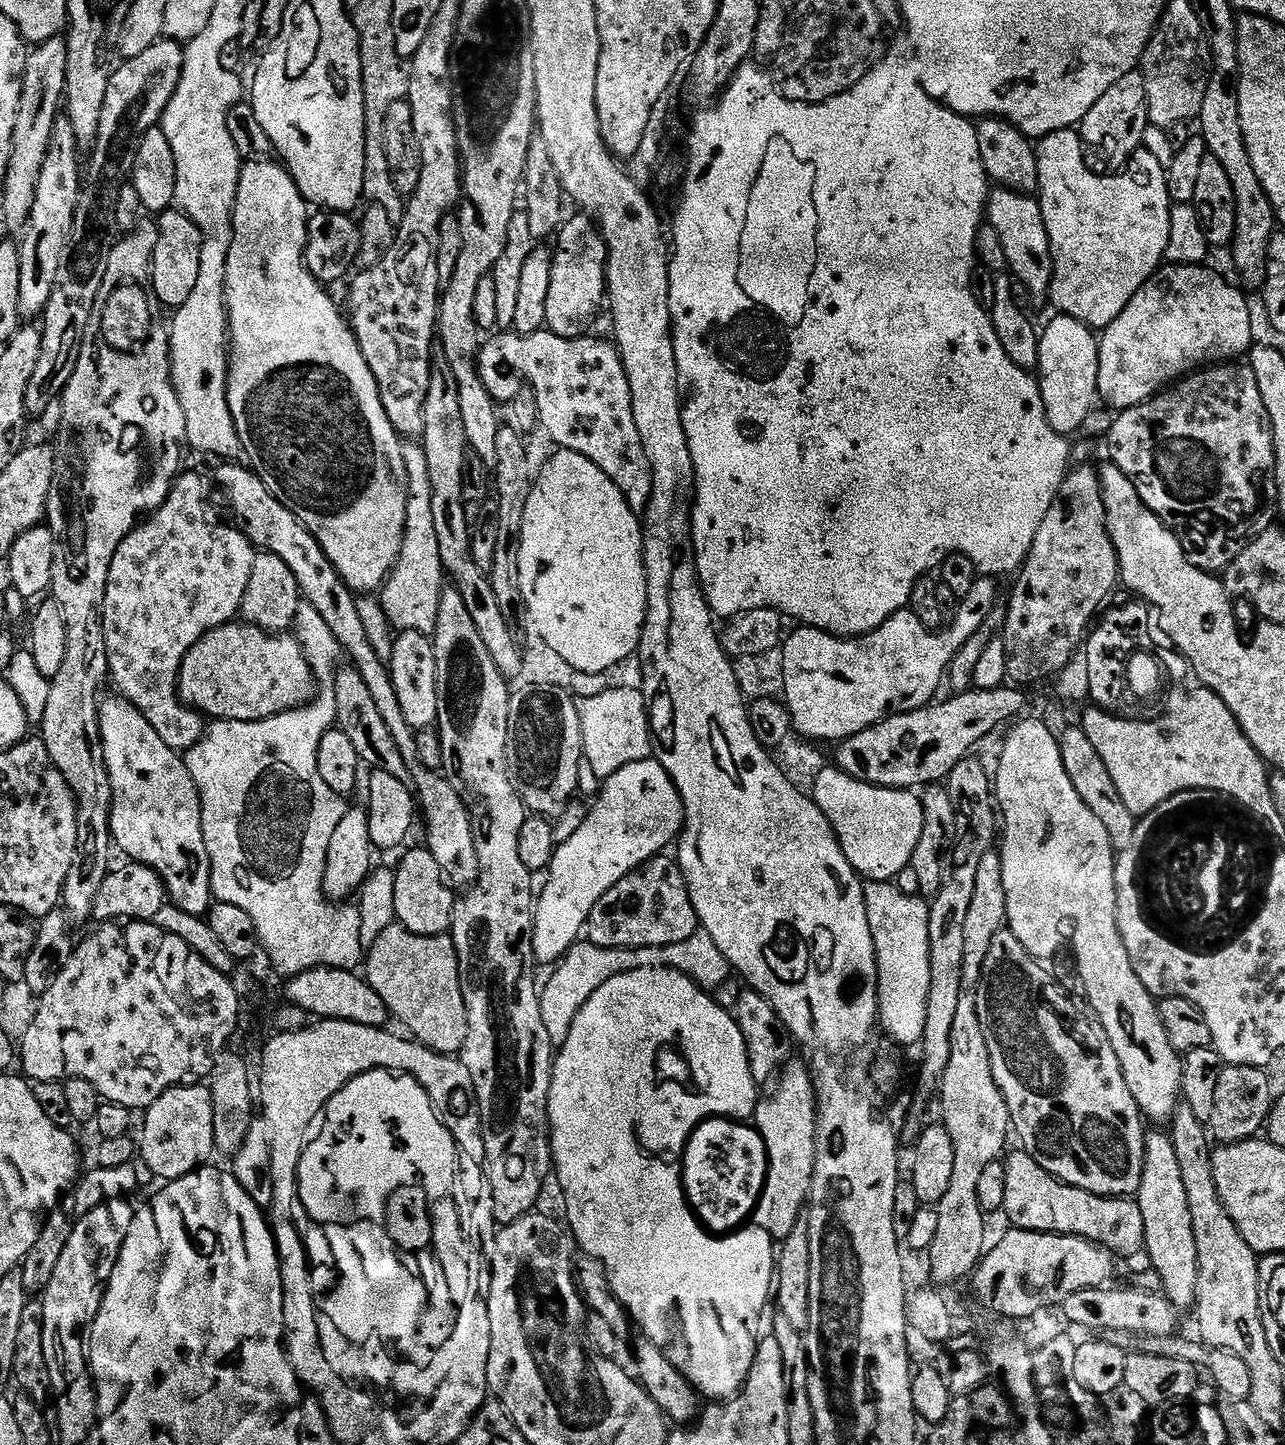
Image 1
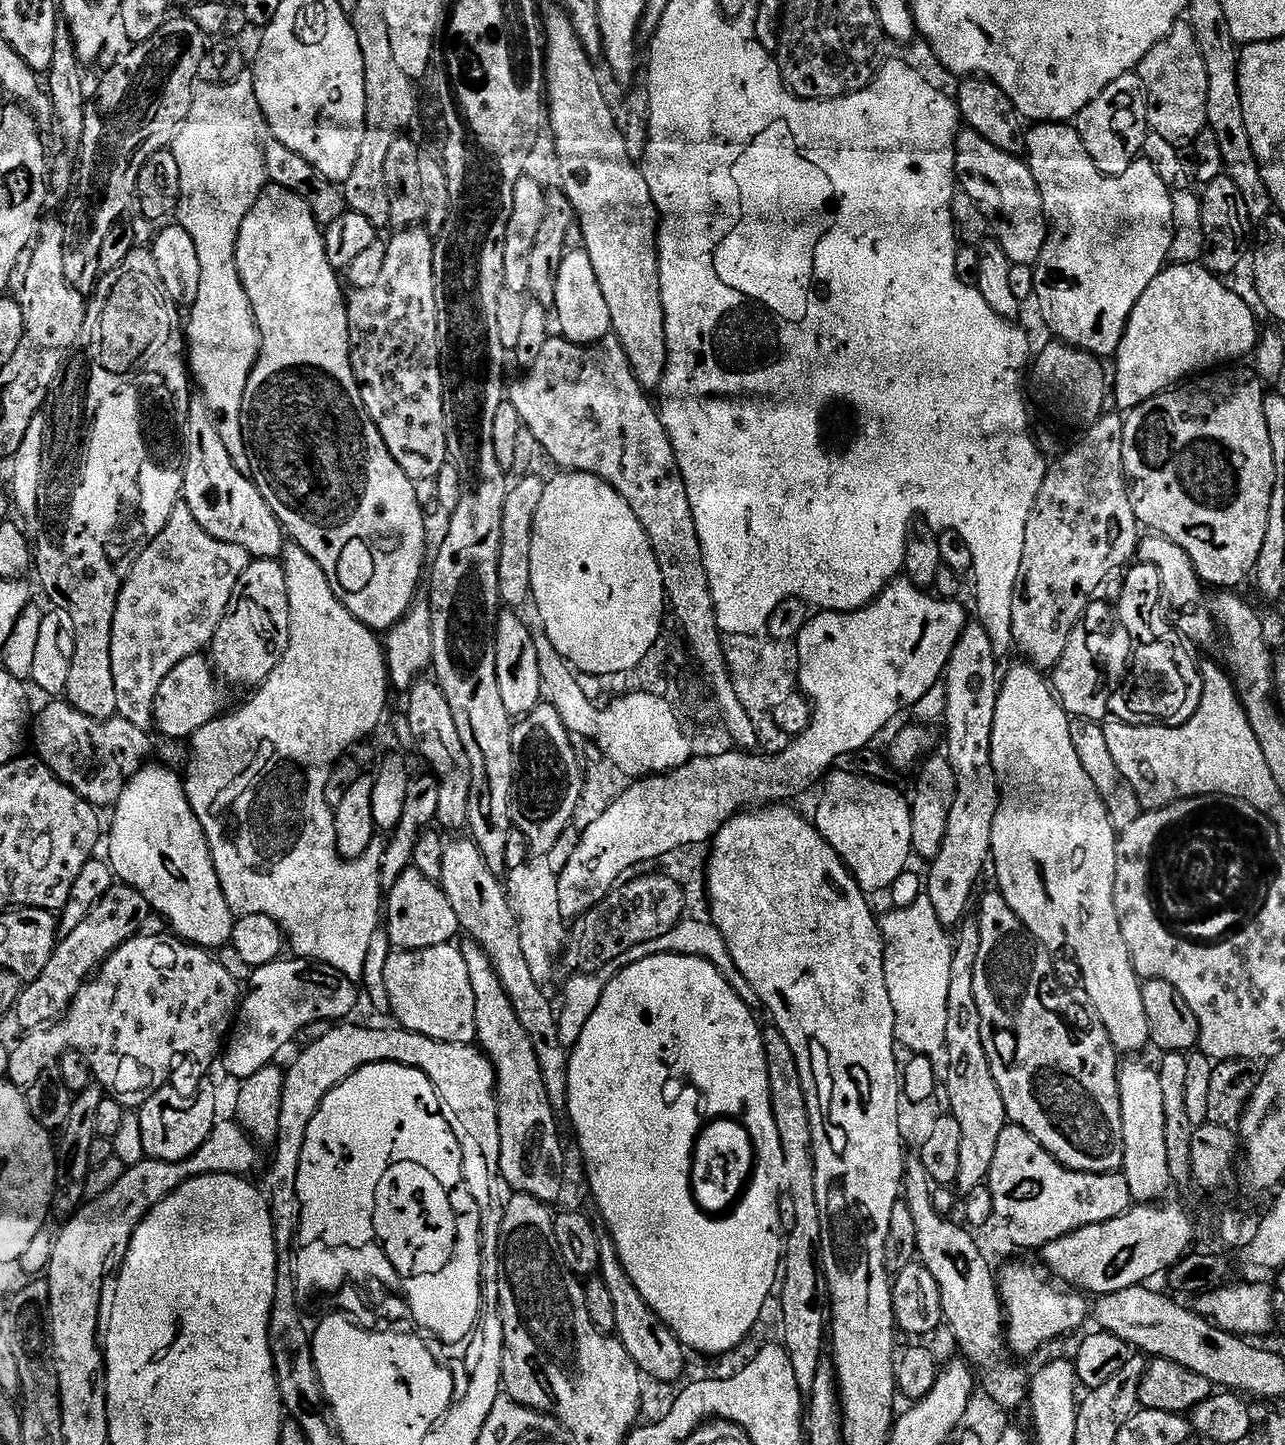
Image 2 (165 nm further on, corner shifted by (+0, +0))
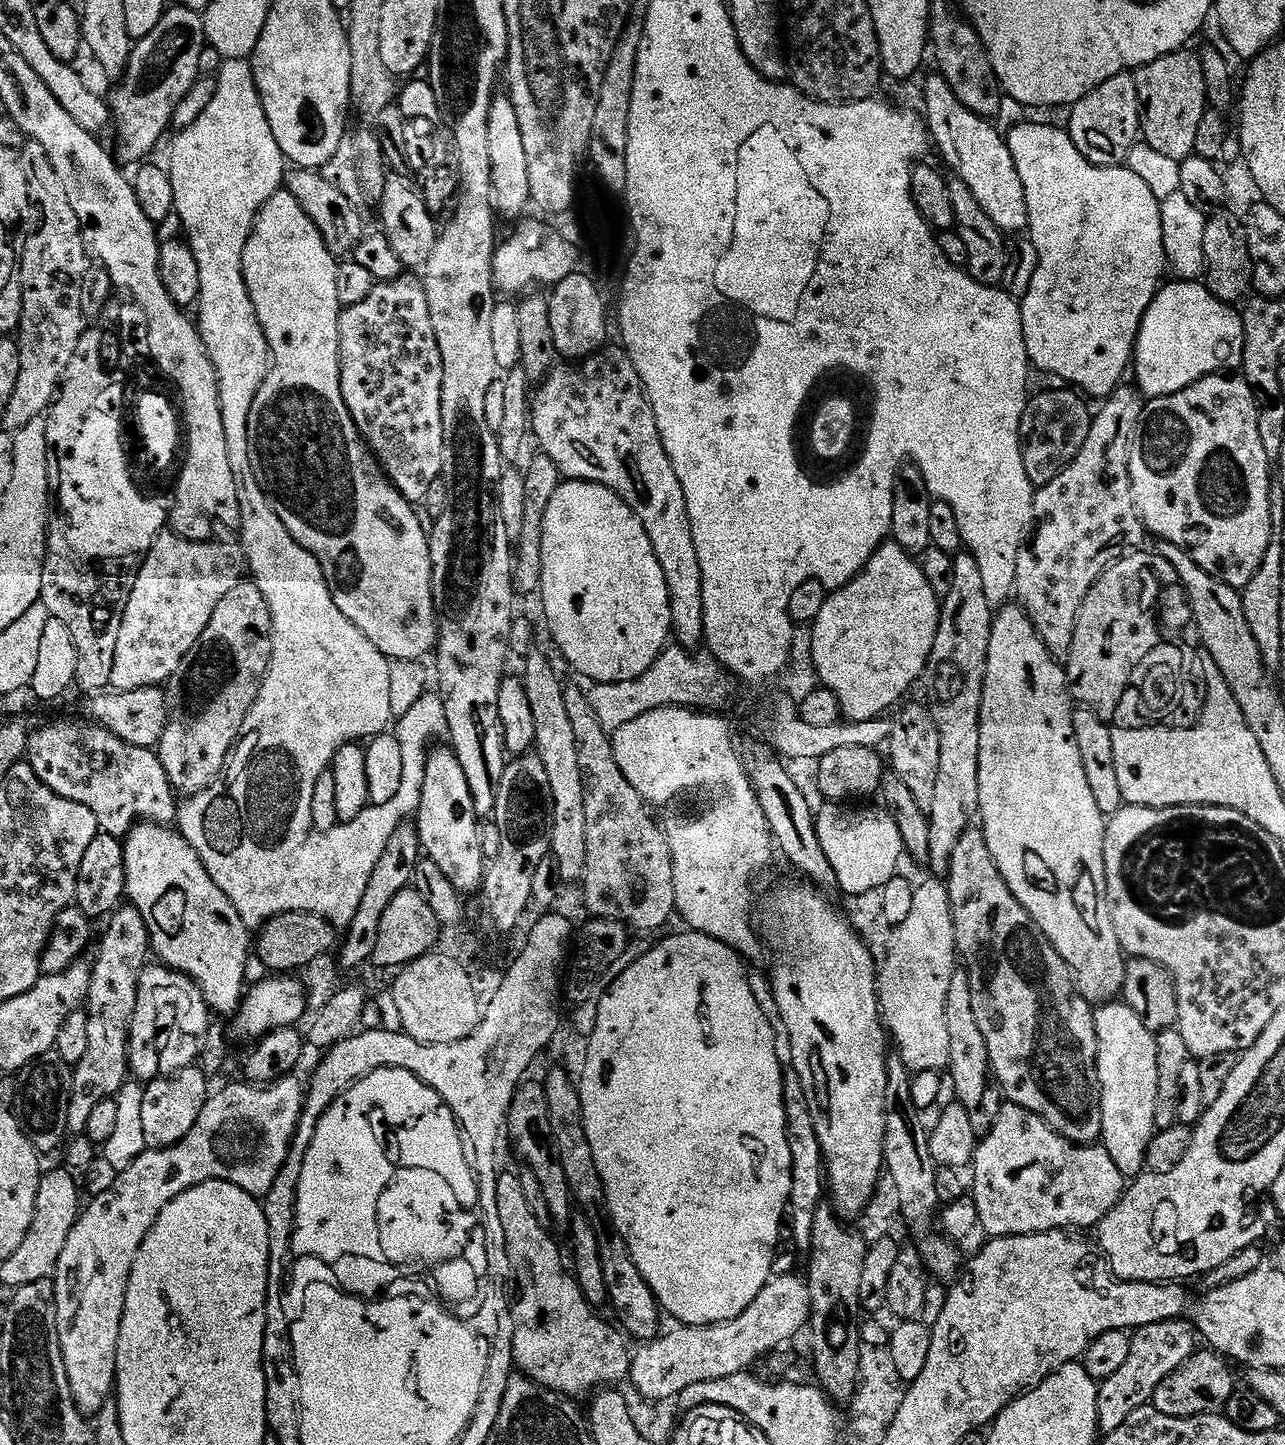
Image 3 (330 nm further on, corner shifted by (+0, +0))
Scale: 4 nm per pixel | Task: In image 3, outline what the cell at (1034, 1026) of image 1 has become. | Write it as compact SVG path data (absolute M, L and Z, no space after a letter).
M969 827L958 842L946 883L956 931L956 950L963 971L970 978L974 1018L978 1018L982 1038L986 1038L992 1075L1001 1093L1011 1103L1041 1116L1070 1143L1095 1145L1102 1134L1102 1102L1096 1069L1098 1042L1093 1005L1081 996L1058 950L1054 950L1018 898L1010 894L1010 886L1006 886L979 827Z

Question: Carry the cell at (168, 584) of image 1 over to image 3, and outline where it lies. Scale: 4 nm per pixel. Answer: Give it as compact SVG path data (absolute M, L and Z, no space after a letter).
M162 534L148 551L134 590L130 590L118 646L114 646L111 687L115 691L155 688L163 685L163 680L171 681L186 654L202 638L218 602L245 575L246 557L239 543L212 543Z

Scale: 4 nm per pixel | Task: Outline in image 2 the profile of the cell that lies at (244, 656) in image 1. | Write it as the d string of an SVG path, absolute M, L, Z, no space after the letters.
M197 654L178 662L178 666L166 674L162 686L158 686L152 715L155 727L160 727L161 734L172 740L187 741L198 730L202 730L202 726L217 719L225 711L223 690L207 655Z

